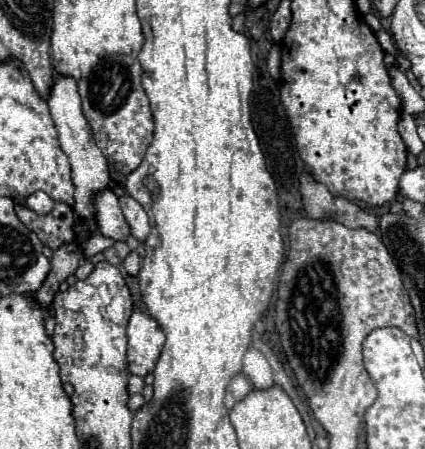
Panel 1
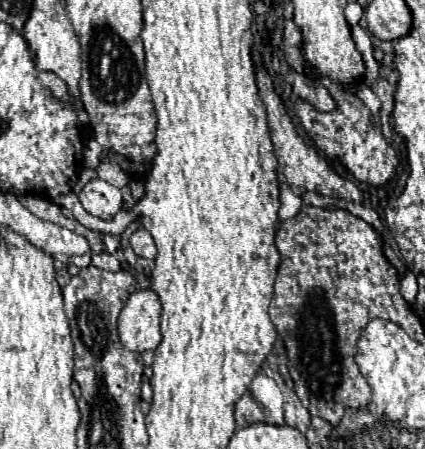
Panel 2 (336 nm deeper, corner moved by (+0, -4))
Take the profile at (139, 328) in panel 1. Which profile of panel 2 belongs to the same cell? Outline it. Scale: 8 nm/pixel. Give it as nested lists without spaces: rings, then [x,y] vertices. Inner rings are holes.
[[[152,289],[134,291],[118,317],[118,335],[126,349],[144,353],[156,349],[160,335],[160,299]]]

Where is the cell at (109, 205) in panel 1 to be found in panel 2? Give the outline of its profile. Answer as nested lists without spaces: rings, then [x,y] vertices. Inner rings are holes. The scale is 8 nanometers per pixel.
[[[102,179],[88,181],[78,193],[78,199],[90,215],[100,217],[104,221],[110,221],[122,207],[120,189]]]

